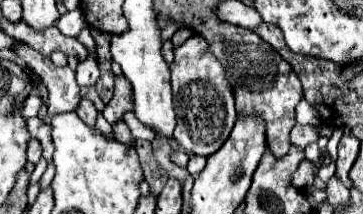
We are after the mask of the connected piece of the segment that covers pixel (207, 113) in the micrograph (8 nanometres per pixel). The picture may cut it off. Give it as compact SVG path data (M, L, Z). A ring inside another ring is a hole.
M191 37L181 47L175 49L175 59L171 63L171 87L173 87L173 105L177 111L175 141L189 153L209 157L229 139L231 129L237 121L231 85L225 77L225 69L217 57L209 51L205 39Z

